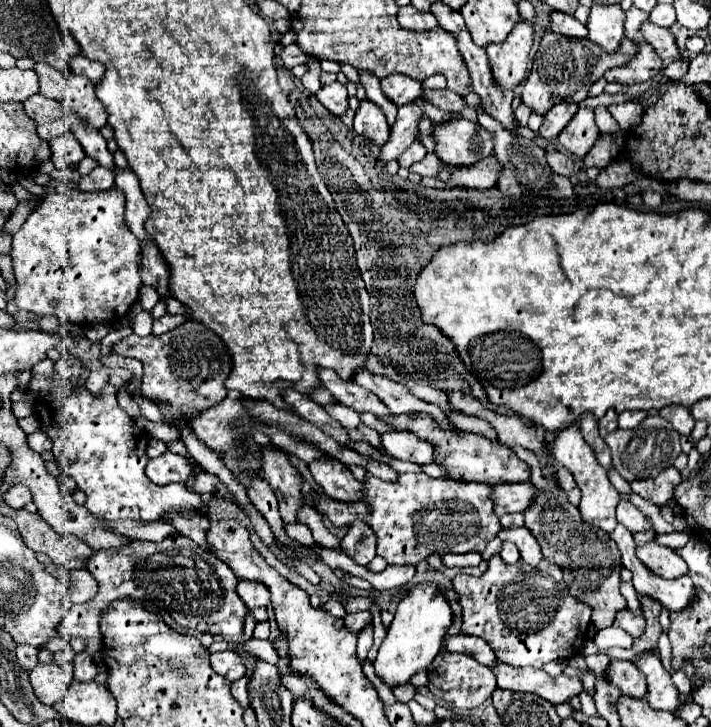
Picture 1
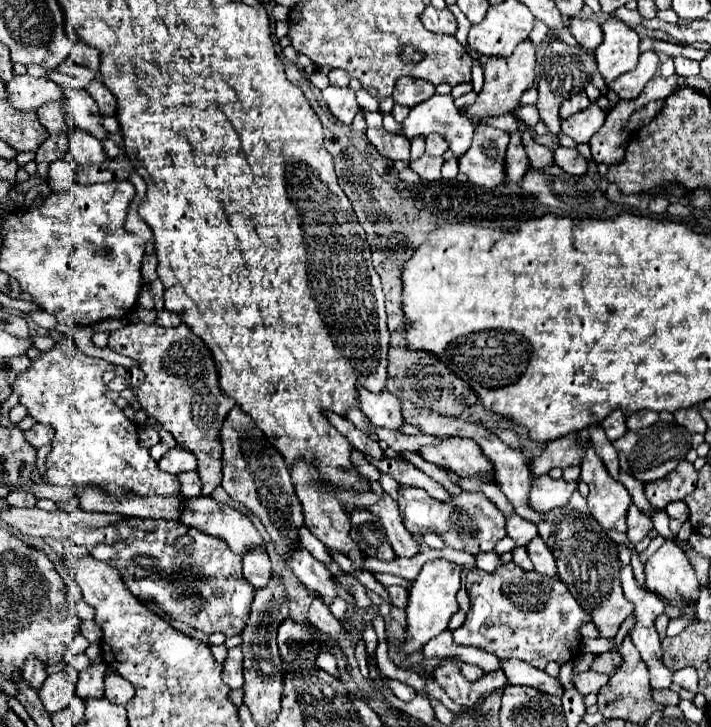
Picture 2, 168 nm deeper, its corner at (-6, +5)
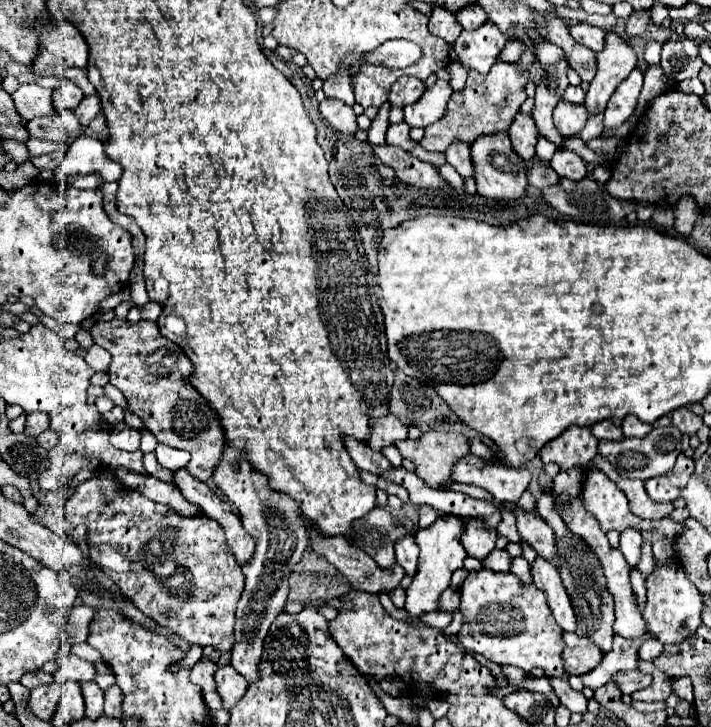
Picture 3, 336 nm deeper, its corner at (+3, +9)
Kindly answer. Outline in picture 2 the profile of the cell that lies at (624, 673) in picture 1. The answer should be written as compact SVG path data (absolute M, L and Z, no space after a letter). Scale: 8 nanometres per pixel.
M604 652L604 654L598 654L598 656L596 656L596 660L592 662L590 670L612 676L612 674L618 670L620 662L622 662L622 658L620 658L618 652Z

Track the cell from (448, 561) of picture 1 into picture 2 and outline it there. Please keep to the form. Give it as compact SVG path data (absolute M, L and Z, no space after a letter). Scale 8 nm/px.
M494 552L474 554L474 558L476 558L476 568L480 568L480 570L486 570L486 572L494 572L494 570L500 566L498 554L494 554Z

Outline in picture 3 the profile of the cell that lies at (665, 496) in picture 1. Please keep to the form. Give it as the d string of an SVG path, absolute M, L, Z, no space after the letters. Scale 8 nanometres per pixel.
M679 454L671 472L645 482L647 494L655 502L673 502L679 496L679 492L687 486L693 474L693 468L695 468L695 462L685 454Z

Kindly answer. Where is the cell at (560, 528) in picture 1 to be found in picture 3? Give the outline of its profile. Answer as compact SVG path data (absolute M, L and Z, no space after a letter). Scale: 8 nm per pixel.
M567 532L563 538L557 538L557 544L559 544L559 560L561 560L559 574L563 580L563 586L567 588L567 594L571 598L571 604L573 604L573 610L577 616L575 632L581 636L589 636L591 642L595 642L601 648L601 652L605 654L607 650L611 650L611 644L613 644L615 612L613 612L613 598L607 592L603 568L601 568L597 556L575 534Z

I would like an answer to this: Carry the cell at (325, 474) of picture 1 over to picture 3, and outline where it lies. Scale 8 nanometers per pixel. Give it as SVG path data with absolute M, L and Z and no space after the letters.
M405 536L395 544L397 564L407 572L407 576L413 576L417 570L417 558L419 558L419 546L415 546L413 536Z

